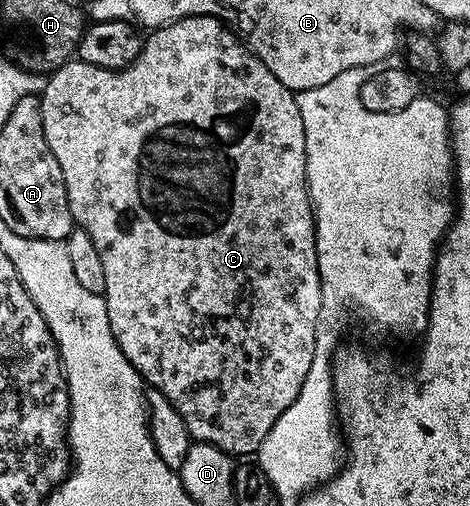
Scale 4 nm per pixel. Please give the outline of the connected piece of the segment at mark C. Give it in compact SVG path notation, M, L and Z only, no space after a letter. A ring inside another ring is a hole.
M191 16L180 18L166 26L158 26L153 34L144 39L141 51L130 66L121 70L99 68L95 64L87 64L80 60L70 60L62 64L57 70L48 75L45 88L41 91L41 115L43 116L43 136L47 136L47 148L59 160L59 168L63 168L63 184L67 188L67 204L71 204L71 216L80 229L91 236L95 249L99 252L99 260L103 263L103 280L105 281L104 299L107 304L107 320L111 320L111 332L127 360L142 376L146 387L163 392L163 396L175 408L179 416L183 416L183 424L187 424L187 432L193 442L206 442L220 448L224 454L256 455L261 449L267 432L271 432L271 424L283 416L283 412L291 406L291 400L299 396L299 388L303 388L303 380L307 380L307 372L311 368L311 360L315 360L315 340L317 326L321 323L321 277L319 276L319 260L315 252L315 220L313 219L313 205L309 199L309 185L305 179L305 137L303 136L303 116L299 116L297 94L289 90L279 80L275 80L271 68L263 64L251 53L248 46L221 21L211 16Z

